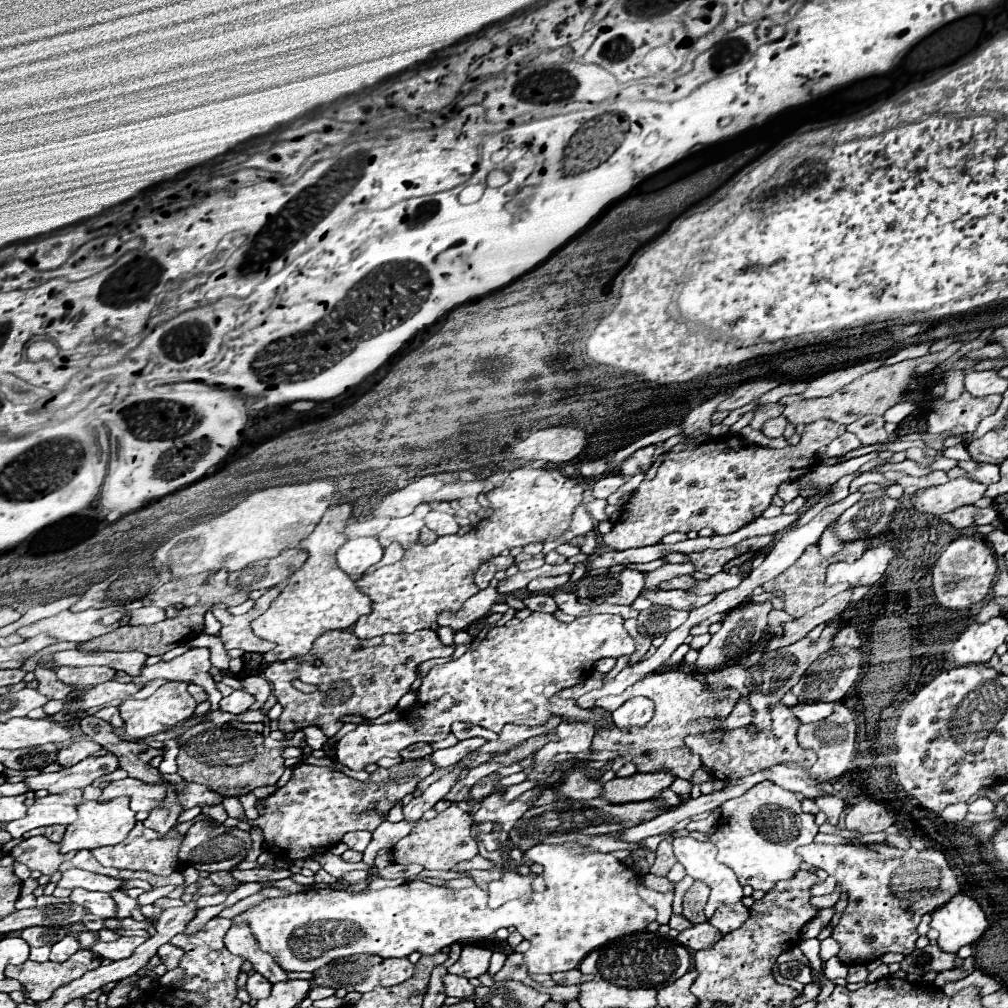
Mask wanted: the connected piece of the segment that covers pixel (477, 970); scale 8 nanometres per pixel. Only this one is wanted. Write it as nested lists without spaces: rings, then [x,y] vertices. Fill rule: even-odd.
[[[463,945],[461,957],[455,965],[449,967],[449,973],[453,975],[461,975],[461,977],[479,977],[481,973],[487,973],[489,969],[489,959],[491,959],[491,951],[479,945]]]

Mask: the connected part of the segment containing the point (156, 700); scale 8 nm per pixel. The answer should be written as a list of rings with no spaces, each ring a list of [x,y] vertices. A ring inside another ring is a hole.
[[[165,683],[161,685],[151,697],[143,699],[143,701],[123,701],[119,705],[121,717],[125,721],[125,733],[133,739],[141,739],[159,731],[167,731],[171,727],[177,727],[181,723],[185,723],[189,717],[193,717],[193,711],[197,707],[197,701],[187,693],[187,685],[185,683]]]

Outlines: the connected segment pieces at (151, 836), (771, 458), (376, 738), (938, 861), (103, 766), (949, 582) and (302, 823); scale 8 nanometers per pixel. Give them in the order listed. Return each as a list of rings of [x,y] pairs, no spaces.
[[[137,823],[123,843],[111,845],[111,847],[97,847],[91,853],[105,867],[123,867],[123,869],[135,869],[135,871],[149,871],[155,875],[171,875],[179,865],[177,849],[181,841],[183,841],[183,835],[177,835],[175,829],[171,829],[165,837],[161,837],[155,831],[145,829],[143,823]]]
[[[831,419],[809,423],[797,445],[783,449],[759,447],[747,443],[741,435],[729,433],[699,445],[693,451],[665,453],[657,475],[643,481],[623,505],[613,529],[603,535],[603,543],[611,549],[625,551],[631,547],[647,547],[659,543],[673,531],[689,533],[711,527],[717,535],[727,535],[761,517],[771,505],[777,487],[783,481],[797,481],[807,475],[817,463],[817,453],[835,437],[845,433],[845,425]]]
[[[531,613],[527,619],[519,621],[515,627],[491,627],[485,639],[477,649],[469,649],[459,659],[453,659],[443,665],[433,665],[429,673],[423,677],[423,683],[417,691],[417,701],[409,707],[399,721],[385,725],[361,723],[355,731],[347,733],[337,741],[335,755],[337,759],[353,771],[361,771],[367,763],[377,763],[381,757],[399,757],[399,751],[405,747],[425,741],[443,741],[451,733],[451,725],[455,721],[469,721],[473,725],[481,725],[493,733],[501,733],[507,723],[515,725],[541,725],[555,715],[563,719],[589,719],[593,717],[587,709],[575,705],[573,699],[559,699],[557,693],[579,685],[593,671],[593,665],[603,657],[621,657],[631,655],[635,651],[633,639],[627,635],[623,627],[623,617],[619,615],[587,615],[577,617],[573,623],[561,623],[549,613]]]
[[[811,843],[801,847],[799,855],[803,861],[827,871],[849,891],[849,905],[831,935],[841,947],[837,957],[845,965],[867,965],[889,951],[909,955],[919,937],[917,925],[921,917],[961,891],[953,867],[937,849],[901,851],[889,845]]]
[[[107,753],[103,757],[87,757],[81,763],[69,767],[69,769],[61,769],[57,773],[41,773],[35,777],[27,777],[27,783],[31,787],[31,791],[39,791],[45,789],[49,793],[61,793],[73,787],[87,787],[91,785],[95,779],[103,777],[105,773],[115,771],[119,765],[117,757]]]
[[[963,537],[955,539],[945,547],[941,557],[933,563],[931,567],[931,577],[933,577],[933,591],[937,601],[947,607],[947,609],[967,609],[975,603],[981,603],[991,587],[993,587],[993,577],[997,571],[997,557],[989,545],[981,537]]]
[[[431,757],[401,761],[389,769],[379,767],[367,781],[355,781],[345,773],[327,767],[299,765],[283,787],[257,801],[263,809],[259,811],[255,825],[265,831],[267,851],[285,855],[285,859],[291,861],[315,857],[337,845],[349,831],[363,829],[373,833],[385,821],[389,809],[405,795],[413,793],[433,771],[435,765]]]

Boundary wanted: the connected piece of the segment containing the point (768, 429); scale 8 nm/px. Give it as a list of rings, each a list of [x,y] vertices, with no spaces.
[[[779,415],[779,417],[775,417],[775,419],[765,421],[765,425],[761,427],[761,431],[763,431],[767,437],[779,437],[779,435],[783,435],[785,423],[787,423],[787,419],[785,419],[783,415]]]

